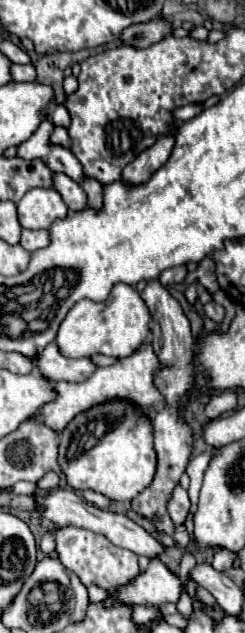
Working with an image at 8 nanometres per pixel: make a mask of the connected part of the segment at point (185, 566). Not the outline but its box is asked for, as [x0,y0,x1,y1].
[178,550,196,584]

